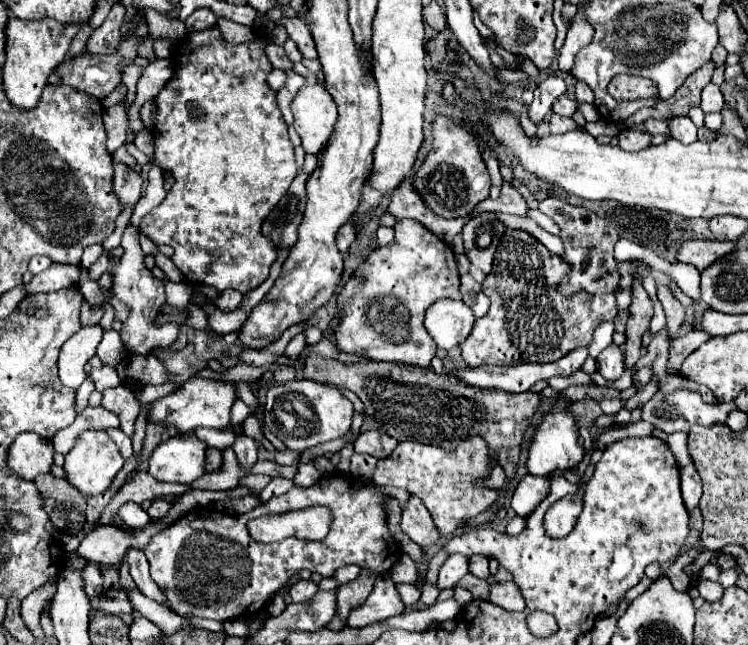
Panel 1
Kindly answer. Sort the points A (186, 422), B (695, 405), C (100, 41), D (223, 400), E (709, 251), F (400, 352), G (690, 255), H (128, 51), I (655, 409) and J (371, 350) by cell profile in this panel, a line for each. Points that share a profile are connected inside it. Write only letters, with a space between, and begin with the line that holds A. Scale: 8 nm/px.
A D
B I
C
E G
F J
H

